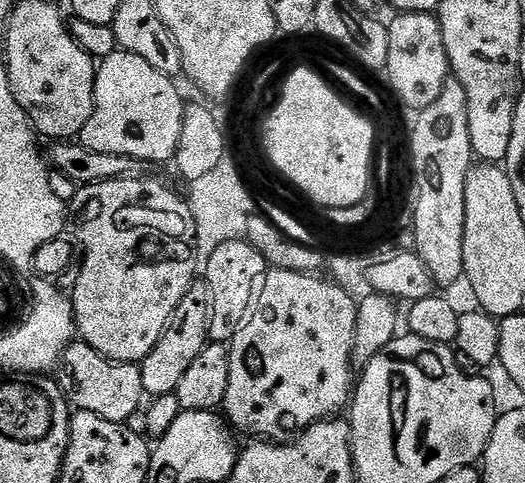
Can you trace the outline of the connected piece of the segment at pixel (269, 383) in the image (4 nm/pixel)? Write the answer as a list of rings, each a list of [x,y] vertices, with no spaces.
[[[284,269],[267,270],[267,284],[263,288],[263,293],[259,293],[256,313],[252,321],[246,321],[237,335],[231,342],[229,348],[229,391],[225,391],[225,399],[221,406],[226,420],[232,430],[240,429],[243,433],[248,433],[251,439],[275,439],[278,433],[298,434],[300,431],[314,425],[316,421],[328,420],[338,409],[346,410],[353,396],[353,366],[351,363],[351,352],[355,350],[355,328],[357,327],[357,301],[351,298],[339,285],[334,285],[331,281],[326,281],[323,275],[313,273],[298,273],[297,271],[285,271]]]

